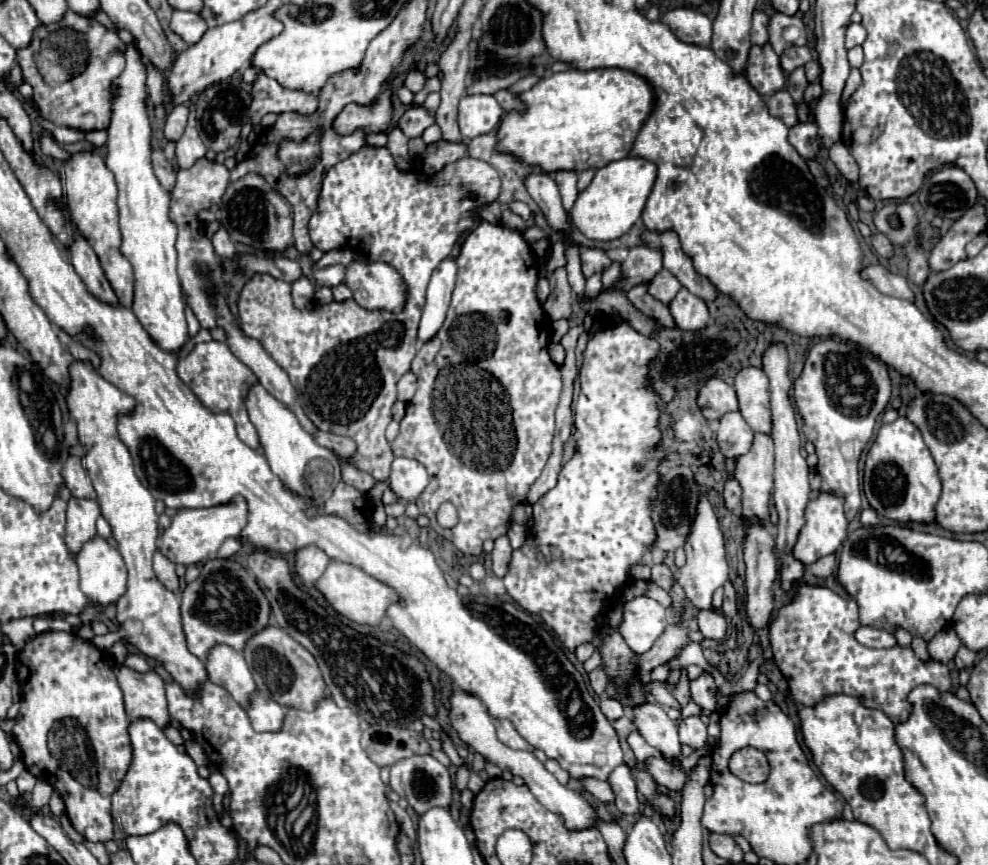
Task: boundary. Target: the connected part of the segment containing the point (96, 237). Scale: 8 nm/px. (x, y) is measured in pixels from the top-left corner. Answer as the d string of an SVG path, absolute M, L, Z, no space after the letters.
M80 151L74 153L60 169L62 177L62 191L66 193L66 205L72 215L72 223L78 227L80 235L92 245L96 251L100 265L116 291L120 305L132 305L132 265L120 253L120 229L118 229L118 209L116 209L116 179L108 171L104 159L96 153Z

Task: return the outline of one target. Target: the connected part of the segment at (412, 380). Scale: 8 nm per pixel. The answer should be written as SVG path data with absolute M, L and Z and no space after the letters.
M408 371L398 381L398 399L402 403L408 403L414 397L414 391L416 391L416 377L412 371Z

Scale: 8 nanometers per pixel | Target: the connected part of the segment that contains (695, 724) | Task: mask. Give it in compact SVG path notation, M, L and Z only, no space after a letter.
M686 717L678 725L680 733L680 743L688 745L692 749L700 749L706 743L706 725L700 721L700 717Z

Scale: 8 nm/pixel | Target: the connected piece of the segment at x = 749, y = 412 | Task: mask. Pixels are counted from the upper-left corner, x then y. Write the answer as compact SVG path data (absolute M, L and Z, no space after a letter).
M744 367L736 379L734 389L738 395L740 413L746 423L760 433L770 433L770 397L768 397L768 379L758 367Z

